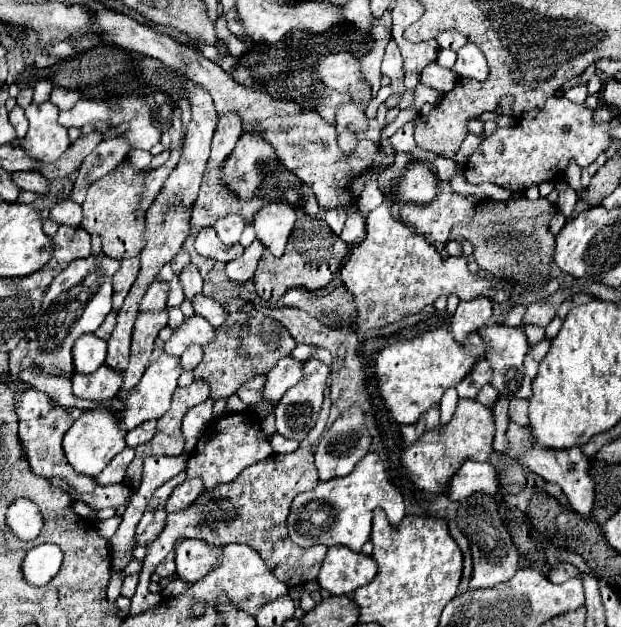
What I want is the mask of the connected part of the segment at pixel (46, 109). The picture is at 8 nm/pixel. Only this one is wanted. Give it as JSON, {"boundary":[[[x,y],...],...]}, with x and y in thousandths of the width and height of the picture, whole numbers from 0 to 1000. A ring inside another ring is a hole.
{"boundary":[[[82,163],[47,166],[40,172],[47,191],[47,211],[34,226],[34,236],[66,258],[89,258],[108,236],[108,204],[92,195],[95,172]]]}

